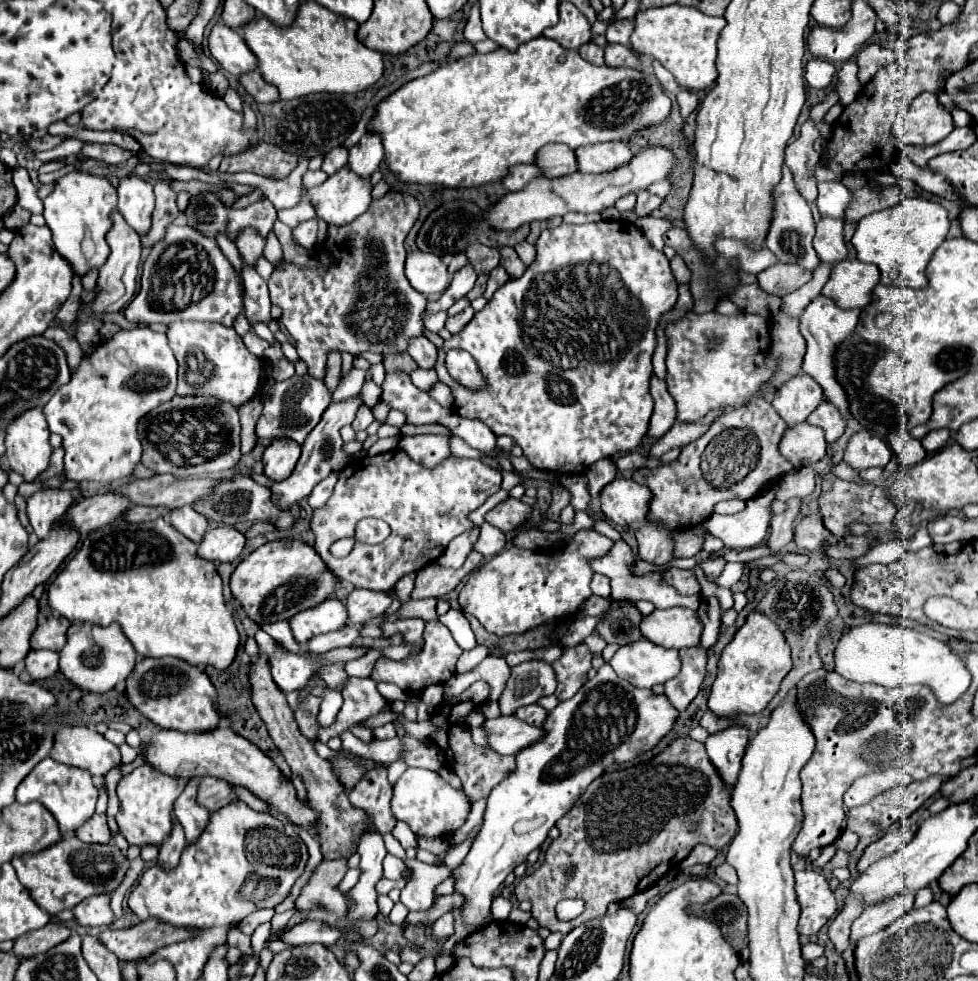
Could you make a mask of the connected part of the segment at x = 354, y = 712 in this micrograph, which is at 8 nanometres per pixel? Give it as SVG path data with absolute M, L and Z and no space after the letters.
M348 676L348 686L342 692L342 696L344 696L344 706L338 712L338 720L326 732L320 730L320 740L324 742L348 730L350 724L388 710L386 698L382 698L380 692L376 690L376 682L368 678Z

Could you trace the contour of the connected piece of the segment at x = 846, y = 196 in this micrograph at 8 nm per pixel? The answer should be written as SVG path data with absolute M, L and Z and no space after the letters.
M818 182L818 210L824 216L842 218L850 204L850 190L842 182Z

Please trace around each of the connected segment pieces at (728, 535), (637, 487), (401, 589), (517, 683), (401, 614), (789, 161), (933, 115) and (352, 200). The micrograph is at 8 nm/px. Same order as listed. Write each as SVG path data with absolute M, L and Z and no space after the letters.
M780 480L774 486L750 498L746 502L746 510L730 518L716 518L716 514L712 514L704 524L706 530L712 536L718 536L726 546L736 550L758 546L770 530L774 518L770 506L776 500L778 488L780 488Z
M616 478L608 486L604 486L600 494L602 514L618 526L630 526L634 522L646 520L650 502L652 492L630 478Z
M408 574L408 576L400 578L400 580L396 582L396 594L398 594L398 598L400 598L402 602L410 600L412 588L414 588L414 574Z
M532 660L512 668L512 674L504 686L504 692L498 698L500 714L514 716L520 706L534 704L544 694L554 694L556 678L548 662Z
M426 598L426 600L410 600L406 604L402 604L398 608L398 612L390 614L388 620L396 622L396 620L402 620L402 618L422 618L426 622L432 622L432 620L438 620L438 614L436 614L436 600L434 598Z
M808 118L800 128L800 138L786 146L786 166L794 176L798 192L808 204L816 200L816 164L820 162L820 154L814 150L814 140L818 138L818 126Z
M924 92L920 96L916 96L912 106L910 106L910 110L908 110L908 114L894 122L894 136L900 138L904 144L910 144L910 146L932 146L932 144L938 144L952 130L954 130L952 114L948 110L944 110L938 104L938 100L934 98L934 94L930 94L930 92Z
M346 164L322 186L310 188L308 196L324 222L344 226L366 212L372 200L372 182L354 174Z

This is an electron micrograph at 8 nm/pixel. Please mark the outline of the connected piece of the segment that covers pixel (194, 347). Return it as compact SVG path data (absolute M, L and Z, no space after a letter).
M174 322L168 326L168 344L180 364L176 396L210 396L240 408L256 398L264 360L254 356L232 326L218 322Z

